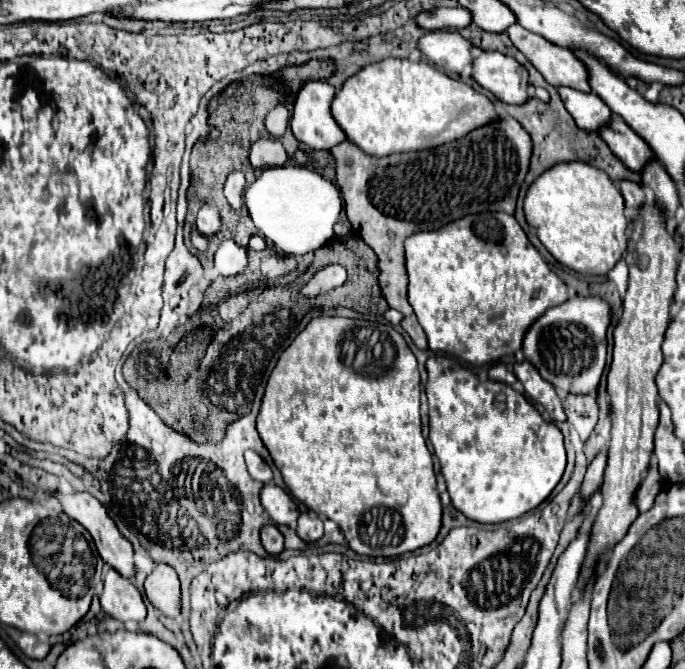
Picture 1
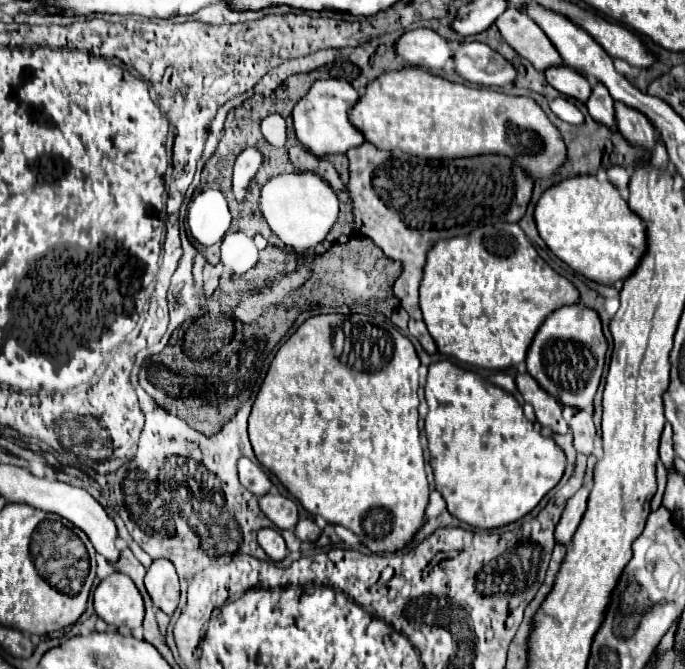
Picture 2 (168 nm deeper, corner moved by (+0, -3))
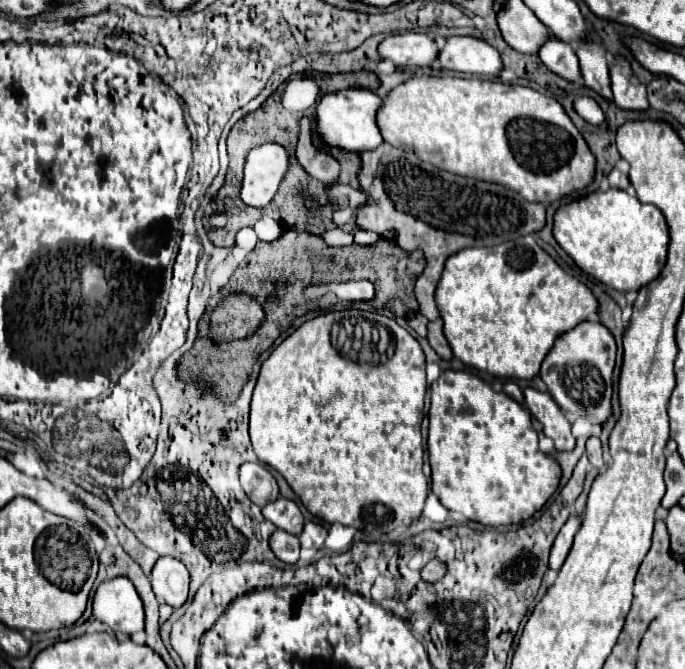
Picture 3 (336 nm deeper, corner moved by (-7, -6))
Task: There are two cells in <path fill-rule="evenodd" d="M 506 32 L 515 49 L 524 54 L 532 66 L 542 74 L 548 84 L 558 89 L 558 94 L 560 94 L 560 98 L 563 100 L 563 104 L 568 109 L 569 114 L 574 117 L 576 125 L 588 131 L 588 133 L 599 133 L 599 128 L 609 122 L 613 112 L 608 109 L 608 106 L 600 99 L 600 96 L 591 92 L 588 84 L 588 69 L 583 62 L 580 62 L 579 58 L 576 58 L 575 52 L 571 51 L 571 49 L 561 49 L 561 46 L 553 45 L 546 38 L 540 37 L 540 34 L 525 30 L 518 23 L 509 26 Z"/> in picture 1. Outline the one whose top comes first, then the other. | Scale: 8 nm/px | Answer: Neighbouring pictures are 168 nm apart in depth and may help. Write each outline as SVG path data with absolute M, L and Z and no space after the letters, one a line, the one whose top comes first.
M515 23L506 29L508 37L515 49L524 54L532 66L542 74L543 78L556 88L568 86L569 88L581 90L582 92L591 92L591 88L588 84L589 72L583 62L580 62L579 58L576 58L575 52L571 49L561 49L561 46L553 45L552 42L546 40L544 37L540 37L540 34L534 34L524 27Z
M568 86L557 89L569 114L574 117L576 125L588 133L599 133L599 128L607 124L613 115L605 102L594 92L585 93Z

